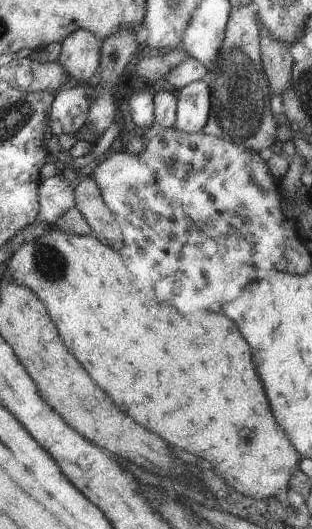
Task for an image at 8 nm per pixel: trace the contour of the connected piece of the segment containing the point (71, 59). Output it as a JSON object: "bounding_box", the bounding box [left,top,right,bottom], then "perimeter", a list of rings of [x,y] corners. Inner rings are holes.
{"bounding_box":[57,29,100,84],"perimeter":[[[78,29],[63,39],[57,61],[60,61],[68,77],[82,84],[94,80],[100,63],[98,40],[99,38],[94,33],[86,29]]]}

